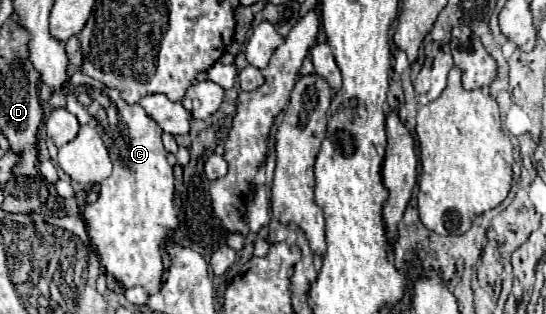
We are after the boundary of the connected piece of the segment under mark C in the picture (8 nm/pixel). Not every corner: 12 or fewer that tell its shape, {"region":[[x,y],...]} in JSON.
{"region":[[82,71],[66,109],[114,163],[84,209],[124,289],[162,287],[180,227],[162,129]]}

